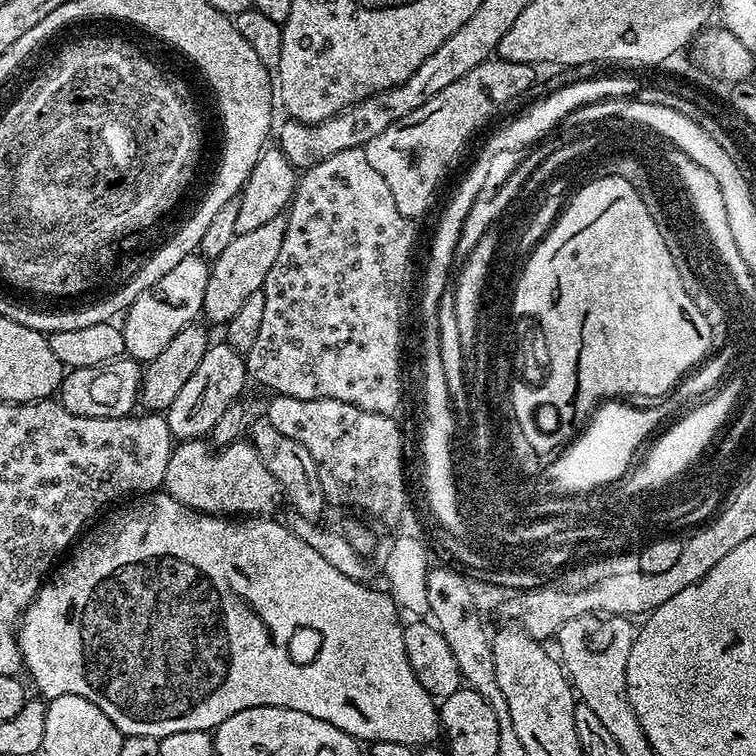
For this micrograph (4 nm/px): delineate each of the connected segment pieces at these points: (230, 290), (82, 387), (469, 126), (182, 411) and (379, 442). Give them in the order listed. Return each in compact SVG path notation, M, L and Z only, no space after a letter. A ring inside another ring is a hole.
M282 215L270 218L270 222L265 222L263 226L258 226L246 234L236 234L234 242L230 242L230 246L226 246L226 250L222 250L222 254L218 254L218 258L211 261L202 313L203 319L209 325L227 325L228 320L238 314L242 302L246 302L250 294L263 289L266 274L270 274L270 266L274 266L274 261L278 259L278 250L282 250L287 222L287 215Z
M131 358L111 360L102 366L82 366L65 371L58 399L70 414L82 414L82 418L122 419L133 415L132 407L137 407L141 379L141 361Z
M499 58L487 60L474 66L470 74L462 74L462 78L446 86L446 90L434 94L434 98L418 106L418 110L406 114L406 118L398 118L398 122L386 126L386 130L382 130L378 138L370 138L370 142L363 147L366 158L370 158L370 166L374 166L374 170L378 170L382 178L386 178L386 186L390 186L390 194L394 194L394 202L398 205L398 210L402 210L402 214L419 218L431 206L448 167L455 162L456 155L467 146L468 139L483 124L490 123L515 96L530 91L532 83L536 80L536 72L537 69L533 65L522 62L510 62Z
M227 342L213 343L202 354L198 370L190 374L186 386L174 397L174 402L166 410L168 423L177 441L198 440L211 433L214 422L222 418L226 406L237 403L244 392L244 383L249 383L248 366L245 357L234 350Z
M273 395L271 399L272 401L268 404L268 412L266 412L270 426L276 427L281 434L286 434L286 438L294 438L294 442L302 442L302 446L306 446L310 458L314 458L314 466L318 466L318 478L322 481L322 494L331 507L333 504L336 508L357 508L358 511L365 512L369 516L367 517L369 521L381 520L384 524L396 524L403 518L404 511L408 508L408 488L404 485L404 436L400 433L399 426L392 421L391 415L362 410L350 402L338 402L334 398L292 398Z

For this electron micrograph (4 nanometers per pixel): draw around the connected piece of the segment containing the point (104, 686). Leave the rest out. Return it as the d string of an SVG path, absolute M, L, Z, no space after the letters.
M164 490L141 495L131 502L133 504L117 512L109 511L99 523L89 527L77 539L70 555L55 569L51 577L52 584L51 580L41 584L38 594L24 612L18 629L20 653L24 655L26 672L32 675L41 697L74 694L86 698L94 702L94 706L98 706L98 710L102 710L102 714L106 714L106 718L110 718L110 722L114 722L114 726L125 736L146 734L159 738L166 734L178 734L178 730L212 732L219 724L226 722L230 714L238 714L238 710L250 710L254 706L278 706L302 710L302 714L322 718L322 722L338 726L338 730L361 742L381 740L423 746L435 745L441 739L437 701L422 688L422 682L418 682L414 670L410 668L404 641L405 625L400 624L396 617L398 609L391 595L383 591L375 592L372 588L366 588L370 586L365 586L361 581L346 577L330 566L314 547L296 537L287 523L279 524L272 520L276 518L264 514L229 518L196 512Z

